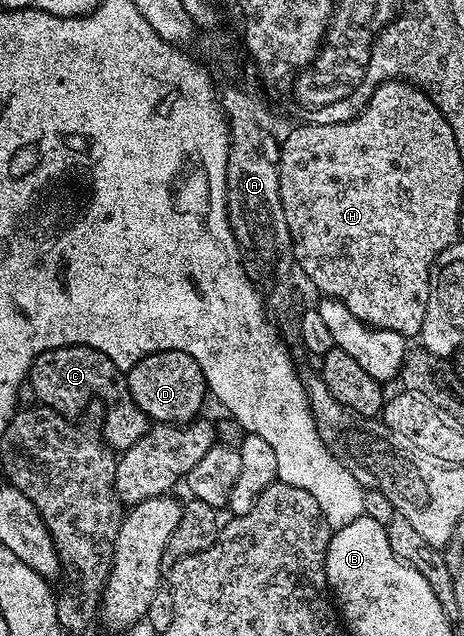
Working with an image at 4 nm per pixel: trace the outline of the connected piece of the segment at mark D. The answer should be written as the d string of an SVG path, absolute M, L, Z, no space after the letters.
M166 350L145 356L135 367L126 371L127 387L141 412L147 414L148 419L155 424L186 424L194 422L200 417L203 401L208 401L209 391L207 381L193 356L176 350Z

